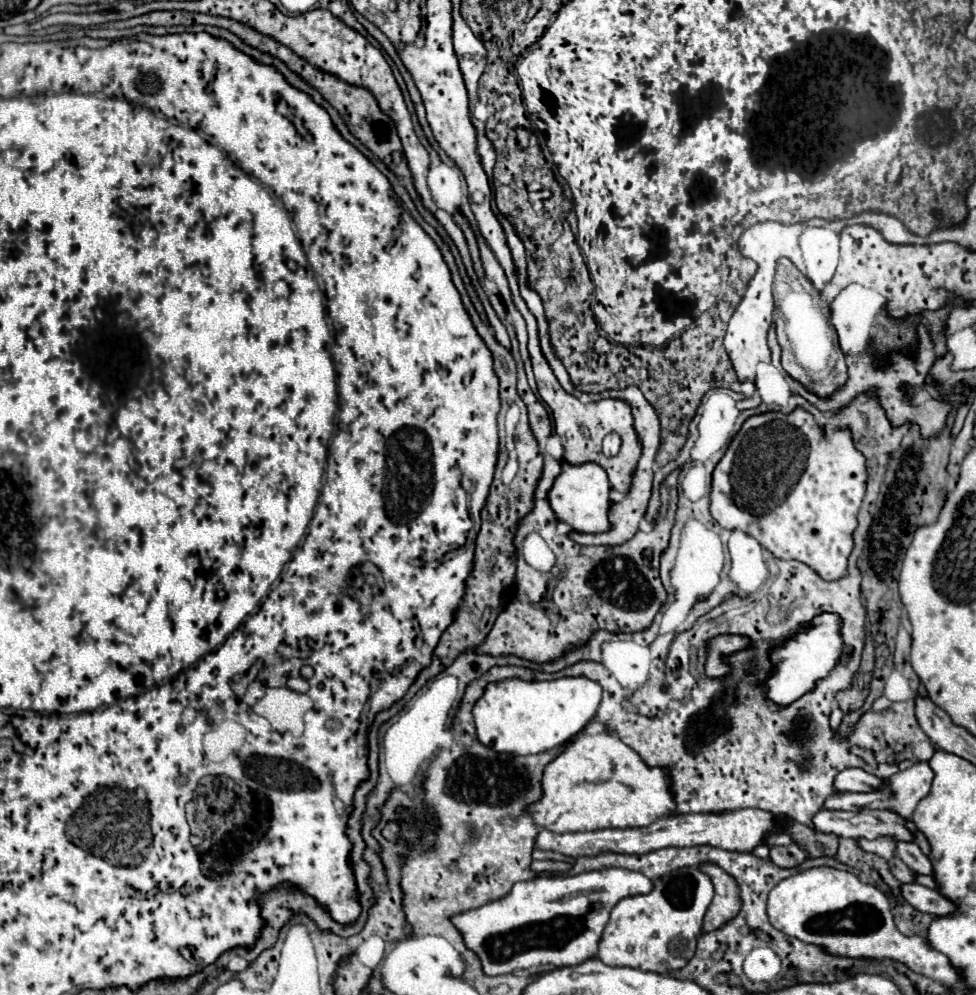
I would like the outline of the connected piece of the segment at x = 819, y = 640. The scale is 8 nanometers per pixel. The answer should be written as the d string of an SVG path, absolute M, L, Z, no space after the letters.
M822 614L814 618L812 628L802 630L784 646L770 652L776 674L768 680L768 698L772 698L776 704L790 704L804 692L812 690L814 682L818 678L824 678L834 668L834 664L842 656L842 648L844 644L840 638L840 618L836 614Z

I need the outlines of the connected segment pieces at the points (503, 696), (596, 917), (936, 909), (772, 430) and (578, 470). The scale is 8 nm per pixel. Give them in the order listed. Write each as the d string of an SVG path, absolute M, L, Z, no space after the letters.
M518 678L492 682L486 686L484 696L476 702L472 714L476 720L476 734L484 746L492 746L496 752L508 754L538 754L572 740L595 715L602 696L598 682L588 678L558 678L552 682L524 682Z
M602 868L602 870L582 872L576 876L538 876L534 880L514 884L512 892L496 902L488 902L480 908L452 916L452 922L464 936L466 946L480 956L484 972L488 976L510 974L514 970L526 970L532 966L548 966L548 964L558 968L576 966L598 952L600 936L610 920L612 908L628 896L648 894L652 886L654 886L652 880L648 880L644 874L626 868Z
M904 884L902 896L916 910L932 914L932 916L948 916L948 912L952 912L952 908L956 908L956 904L952 904L952 900L948 900L940 892L920 886L920 884Z
M796 408L792 414L766 412L744 422L724 458L716 466L712 476L710 512L722 528L744 530L776 558L806 562L824 580L836 580L846 574L846 558L852 550L852 532L856 528L856 514L864 498L866 478L864 456L854 448L848 430L826 434L814 422L812 414L802 408Z
M586 462L580 466L564 466L562 474L556 478L552 490L550 490L550 506L556 512L556 516L570 524L576 532L586 532L586 534L598 534L598 532L608 532L612 528L608 520L608 508L612 506L610 500L610 480L604 468L600 468L594 462Z

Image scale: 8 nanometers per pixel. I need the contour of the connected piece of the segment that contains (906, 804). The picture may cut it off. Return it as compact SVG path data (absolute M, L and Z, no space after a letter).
M918 762L914 766L910 766L904 772L894 774L892 778L886 780L886 786L882 790L874 790L868 794L852 794L852 792L842 792L836 796L830 796L824 804L824 808L828 810L862 810L862 808L876 808L876 810L894 810L904 818L910 818L914 808L918 806L918 802L928 796L930 788L932 788L932 768L928 762Z

